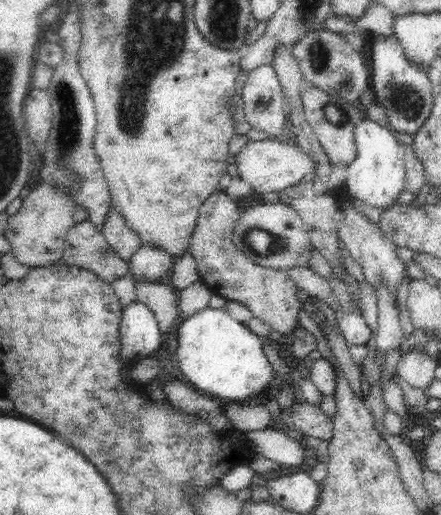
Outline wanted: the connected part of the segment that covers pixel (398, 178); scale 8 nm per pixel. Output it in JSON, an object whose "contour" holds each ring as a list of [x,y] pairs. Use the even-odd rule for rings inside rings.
{"contour":[[[363,117],[354,125],[355,159],[347,166],[346,189],[352,199],[360,199],[370,207],[386,210],[404,189],[404,154],[394,138],[394,133],[380,126],[376,121]]]}

